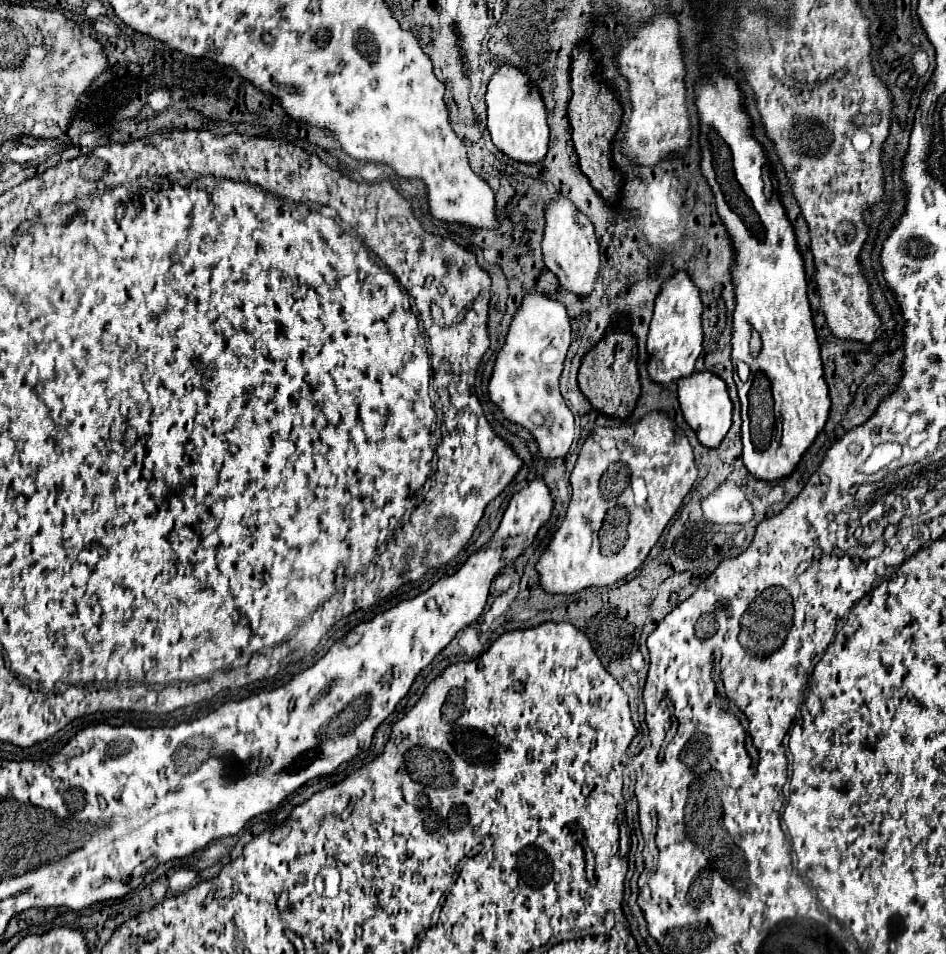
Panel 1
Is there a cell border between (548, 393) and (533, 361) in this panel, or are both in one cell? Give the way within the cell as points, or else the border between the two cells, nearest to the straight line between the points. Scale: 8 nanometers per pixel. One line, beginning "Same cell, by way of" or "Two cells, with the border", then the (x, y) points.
Same cell, by way of (536, 379)

